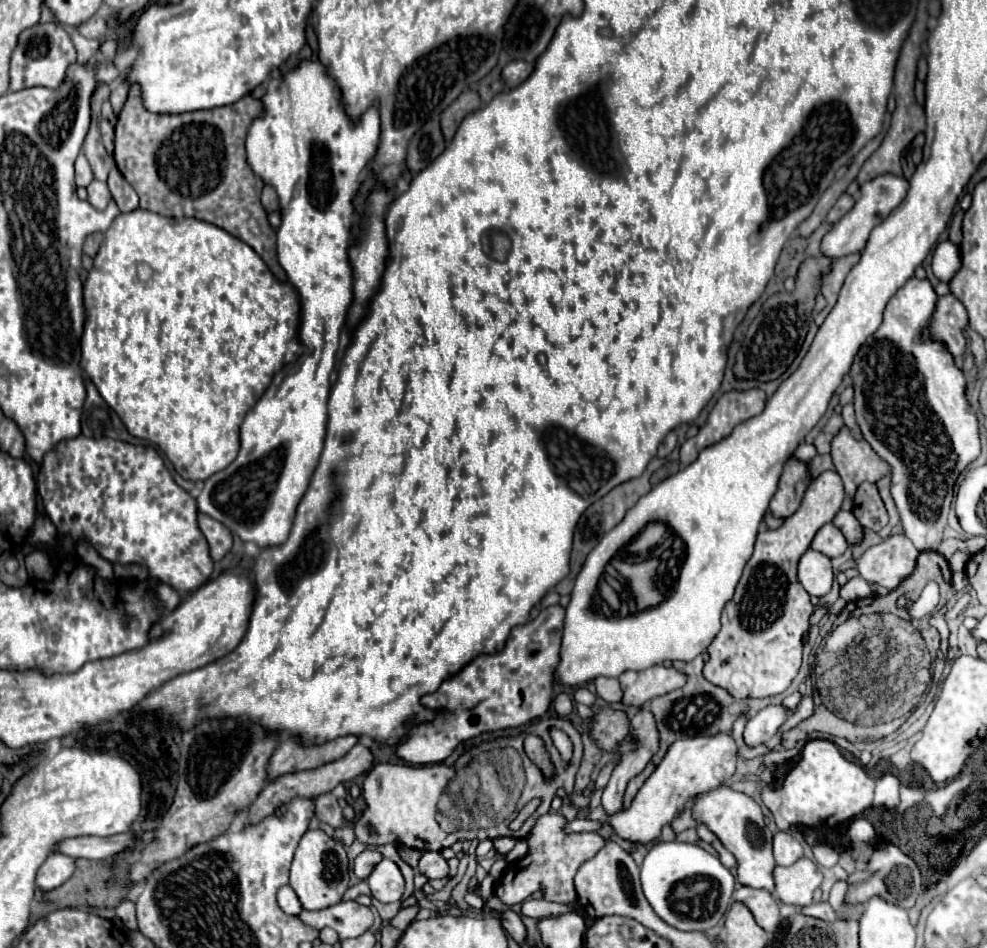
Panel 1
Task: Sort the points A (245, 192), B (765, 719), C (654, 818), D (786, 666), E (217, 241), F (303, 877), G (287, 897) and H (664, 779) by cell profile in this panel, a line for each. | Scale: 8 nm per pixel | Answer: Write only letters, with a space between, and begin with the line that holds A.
A
B
C H
D
E
F
G

